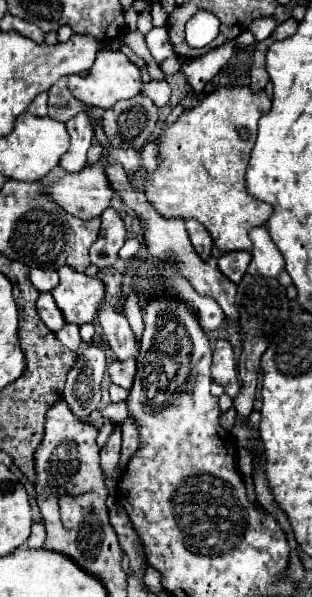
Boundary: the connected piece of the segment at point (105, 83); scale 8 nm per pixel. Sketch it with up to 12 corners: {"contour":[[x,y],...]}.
{"contour":[[99,50],[89,76],[71,74],[77,100],[107,110],[143,88],[141,68]]}

